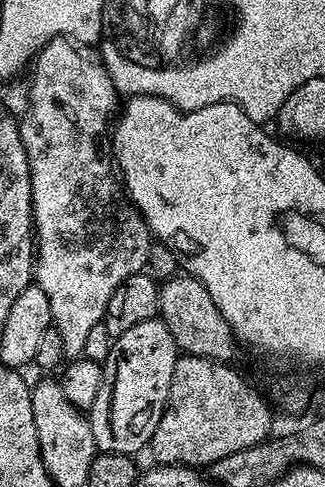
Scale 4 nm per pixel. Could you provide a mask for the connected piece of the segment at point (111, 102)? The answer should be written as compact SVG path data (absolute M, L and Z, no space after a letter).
M56 38L38 52L31 66L33 83L29 86L29 107L19 118L31 178L35 284L47 292L53 325L59 336L63 336L63 352L69 360L84 355L87 335L91 328L104 323L107 304L115 288L119 288L127 276L145 270L151 245L149 226L129 201L111 161L111 123L119 110L117 89L105 63L81 50L84 49L68 38Z

